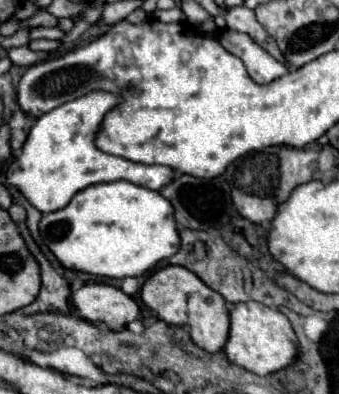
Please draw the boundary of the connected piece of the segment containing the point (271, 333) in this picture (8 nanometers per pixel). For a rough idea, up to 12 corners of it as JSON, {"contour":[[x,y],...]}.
{"contour":[[241,302],[223,348],[259,376],[289,366],[297,336],[277,308]]}

